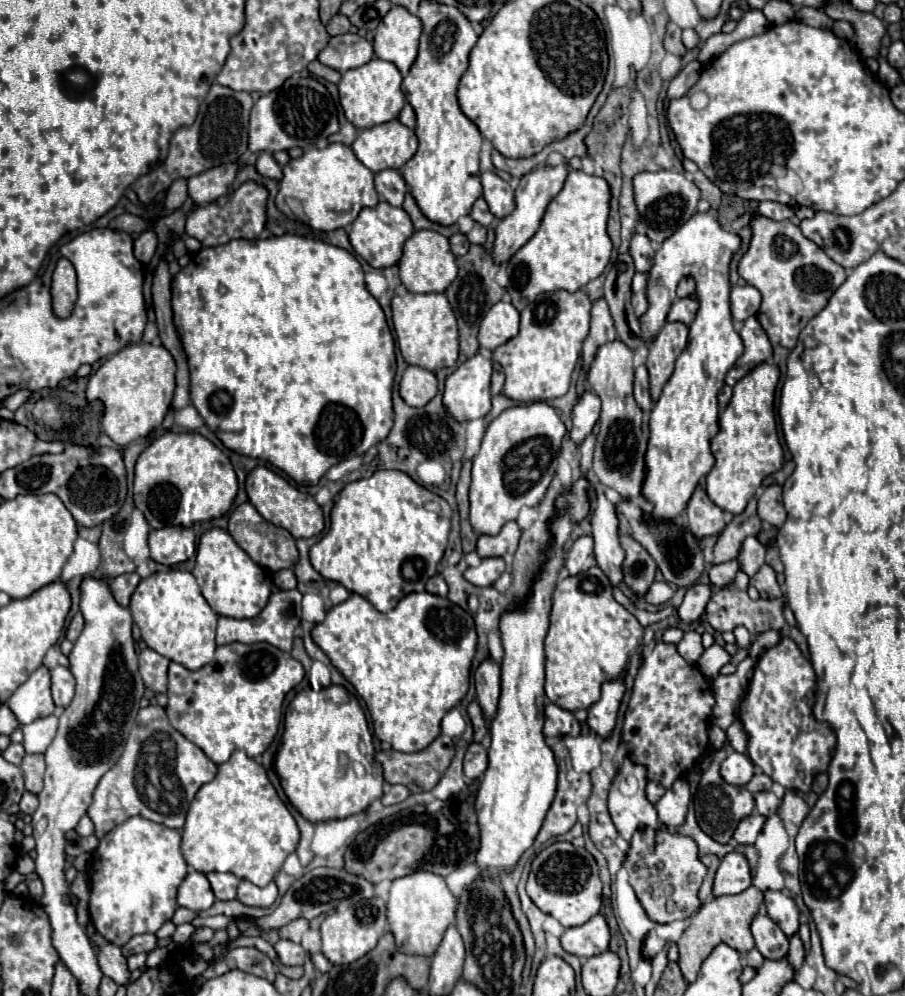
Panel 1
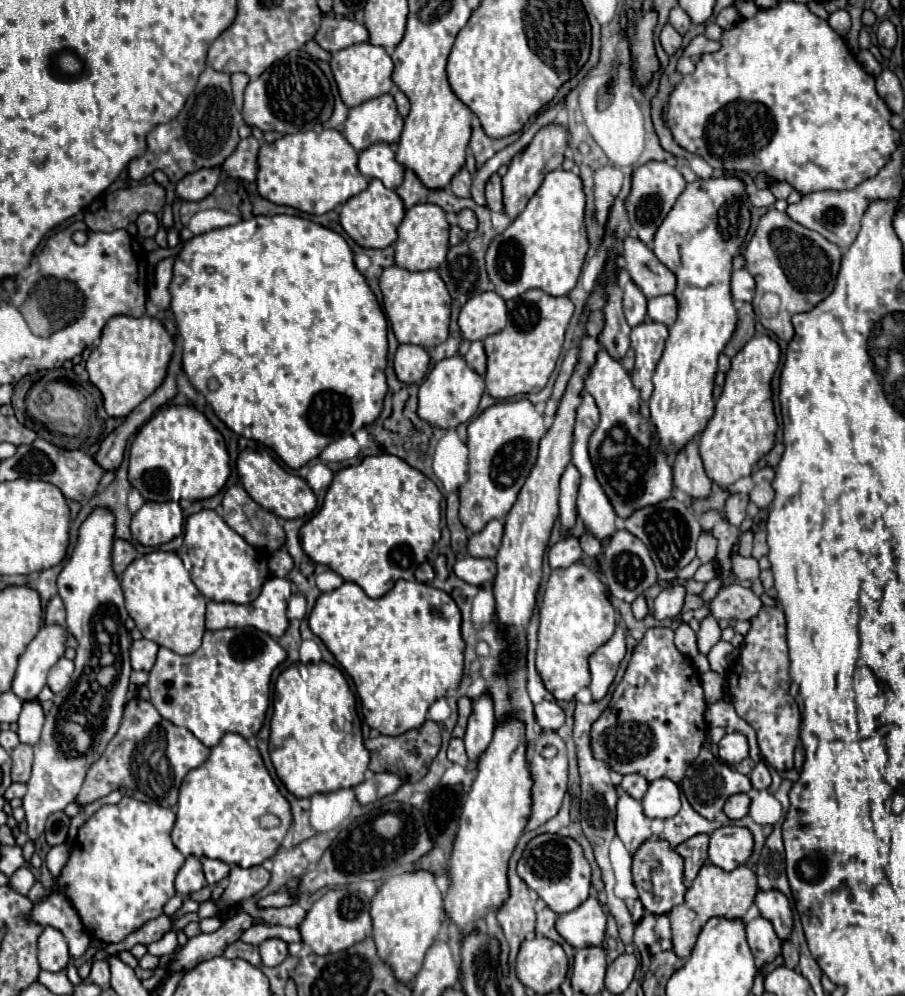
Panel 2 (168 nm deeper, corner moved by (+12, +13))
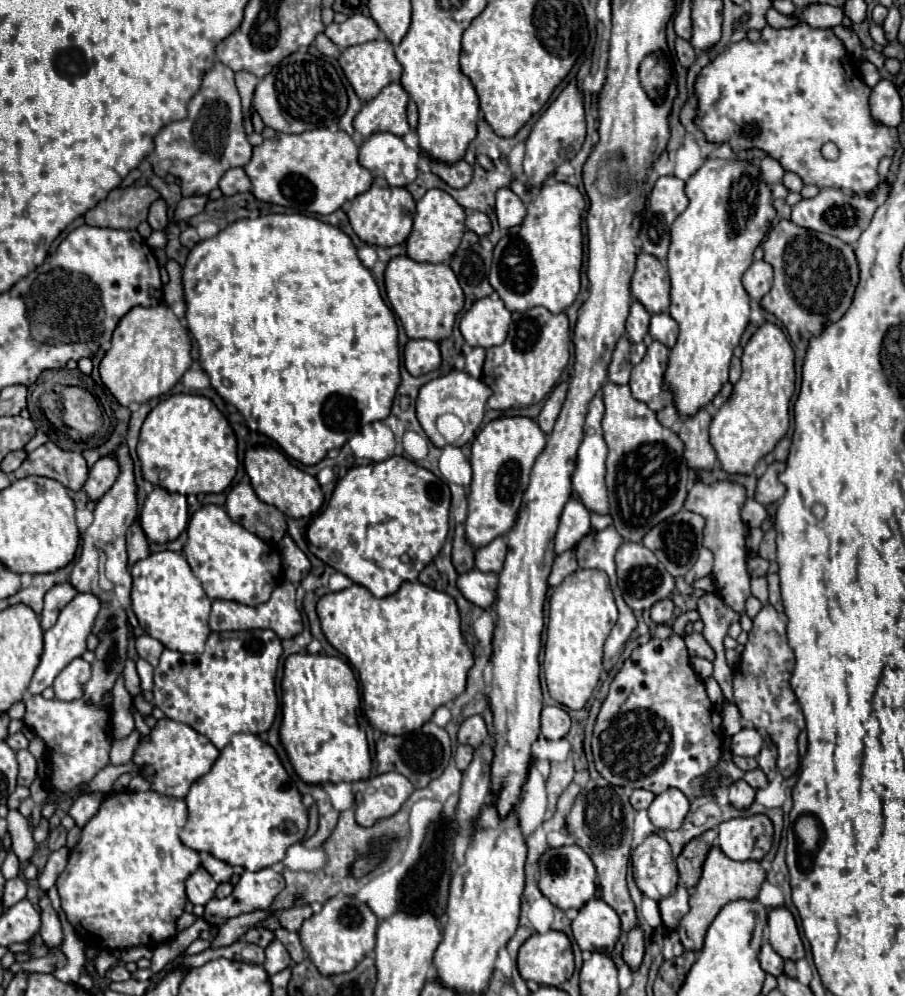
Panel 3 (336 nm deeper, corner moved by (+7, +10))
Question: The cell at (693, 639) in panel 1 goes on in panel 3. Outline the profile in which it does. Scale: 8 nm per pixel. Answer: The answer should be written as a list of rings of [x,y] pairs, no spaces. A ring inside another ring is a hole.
[[[689,634],[685,636],[685,644],[687,644],[687,650],[691,656],[701,656],[701,658],[707,658],[707,660],[715,660],[715,652],[713,648],[707,644],[707,640],[703,638],[703,634]]]

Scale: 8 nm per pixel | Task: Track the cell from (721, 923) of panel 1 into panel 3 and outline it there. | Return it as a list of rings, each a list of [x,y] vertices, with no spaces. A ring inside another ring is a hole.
[[[713,846],[707,854],[705,864],[703,864],[703,876],[701,876],[699,884],[695,886],[695,892],[689,898],[691,910],[687,912],[687,916],[681,920],[681,926],[677,928],[677,932],[681,936],[681,944],[685,946],[685,950],[699,952],[703,948],[705,932],[707,932],[709,924],[713,922],[713,918],[717,916],[717,912],[727,902],[733,902],[733,900],[739,900],[739,898],[757,898],[763,882],[765,882],[765,870],[761,868],[761,864],[757,860],[737,862],[737,860],[727,858],[721,852],[721,848]]]

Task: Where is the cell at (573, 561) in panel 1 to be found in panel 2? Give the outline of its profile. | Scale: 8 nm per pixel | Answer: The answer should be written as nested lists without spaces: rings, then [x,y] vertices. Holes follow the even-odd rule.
[[[568,535],[562,541],[554,543],[548,551],[548,561],[550,561],[552,569],[570,567],[572,563],[576,563],[580,559],[582,559],[582,547],[574,535]]]

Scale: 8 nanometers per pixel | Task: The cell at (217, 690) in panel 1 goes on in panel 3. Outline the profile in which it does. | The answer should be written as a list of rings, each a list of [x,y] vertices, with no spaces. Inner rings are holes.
[[[245,630],[245,632],[211,632],[205,650],[201,654],[181,654],[163,650],[159,664],[155,666],[155,706],[165,712],[167,718],[183,722],[207,736],[219,750],[239,732],[261,734],[267,732],[277,714],[275,672],[281,656],[281,640],[273,630]]]

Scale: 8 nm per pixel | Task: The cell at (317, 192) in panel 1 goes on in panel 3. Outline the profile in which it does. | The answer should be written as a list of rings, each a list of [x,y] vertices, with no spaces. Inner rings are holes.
[[[317,128],[303,134],[277,132],[273,138],[253,148],[253,156],[243,170],[251,180],[251,192],[257,200],[325,216],[369,190],[373,176],[359,164],[357,152],[355,142],[343,130],[331,132]]]

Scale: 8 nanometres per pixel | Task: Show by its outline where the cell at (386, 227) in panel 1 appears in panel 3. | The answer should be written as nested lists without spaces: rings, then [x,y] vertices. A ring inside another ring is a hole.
[[[377,176],[373,180],[371,188],[367,192],[359,194],[351,202],[347,216],[349,216],[349,222],[355,230],[355,234],[363,242],[367,242],[371,246],[395,246],[395,244],[403,244],[413,230],[415,200],[407,188],[393,188],[387,184],[385,178]]]

